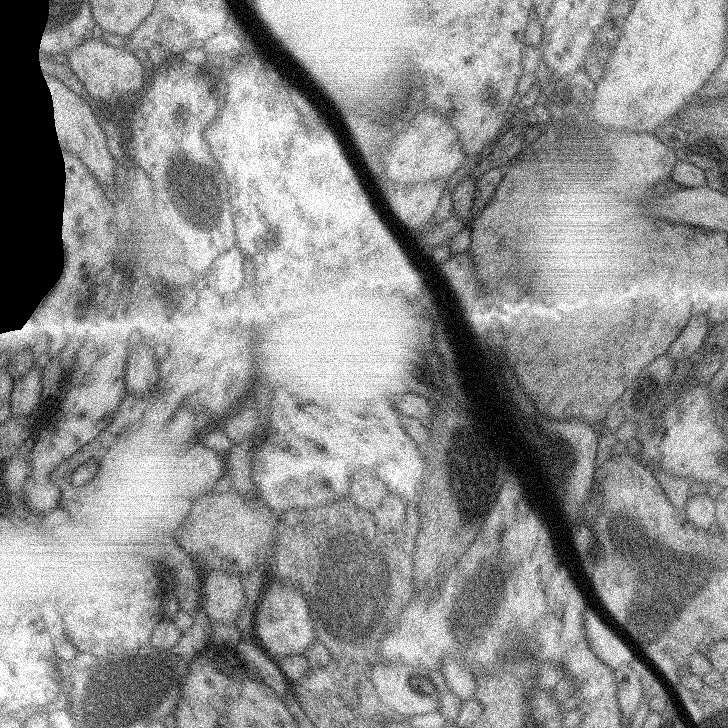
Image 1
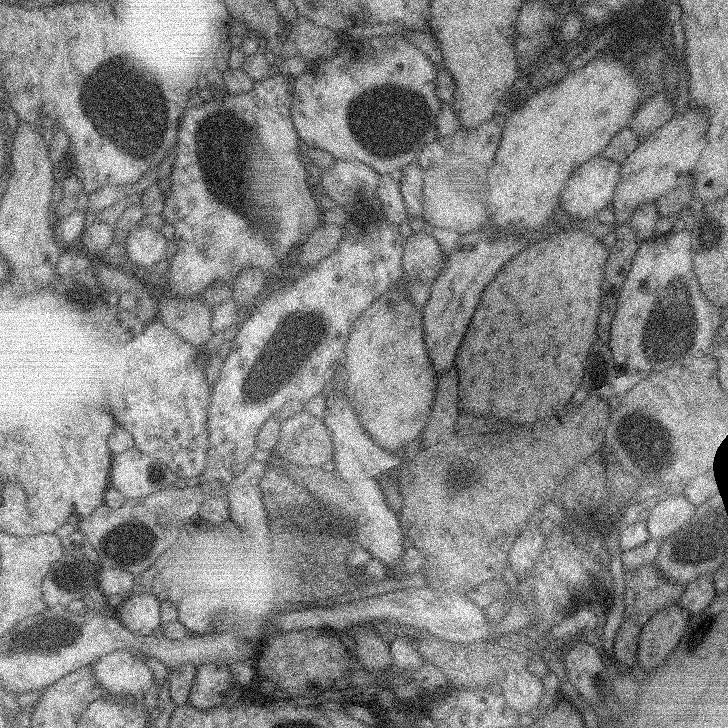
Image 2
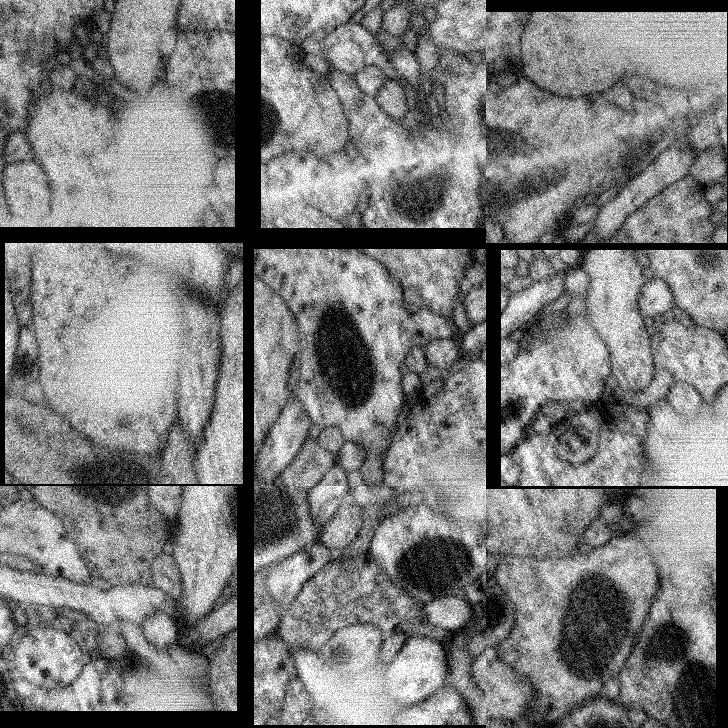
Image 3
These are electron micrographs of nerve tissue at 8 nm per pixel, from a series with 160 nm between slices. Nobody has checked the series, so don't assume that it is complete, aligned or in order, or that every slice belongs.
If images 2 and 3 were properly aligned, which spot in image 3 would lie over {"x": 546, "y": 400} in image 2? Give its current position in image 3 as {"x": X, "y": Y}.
{"x": 73, "y": 406}

